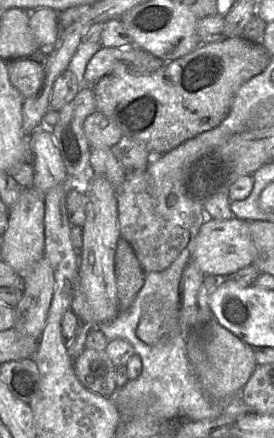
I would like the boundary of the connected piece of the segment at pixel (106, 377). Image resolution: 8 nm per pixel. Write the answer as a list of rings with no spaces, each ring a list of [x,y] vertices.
[[[84,348],[74,358],[73,367],[80,383],[91,392],[109,397],[117,389],[115,367],[105,351]]]

